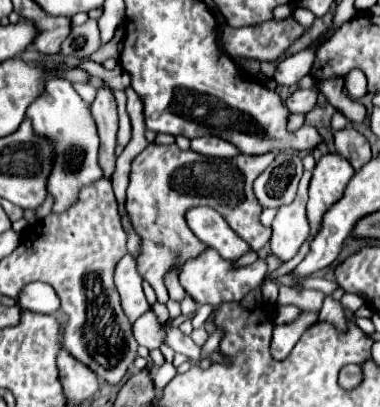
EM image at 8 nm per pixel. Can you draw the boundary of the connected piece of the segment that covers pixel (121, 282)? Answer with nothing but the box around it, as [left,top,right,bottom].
[115,255,149,321]

